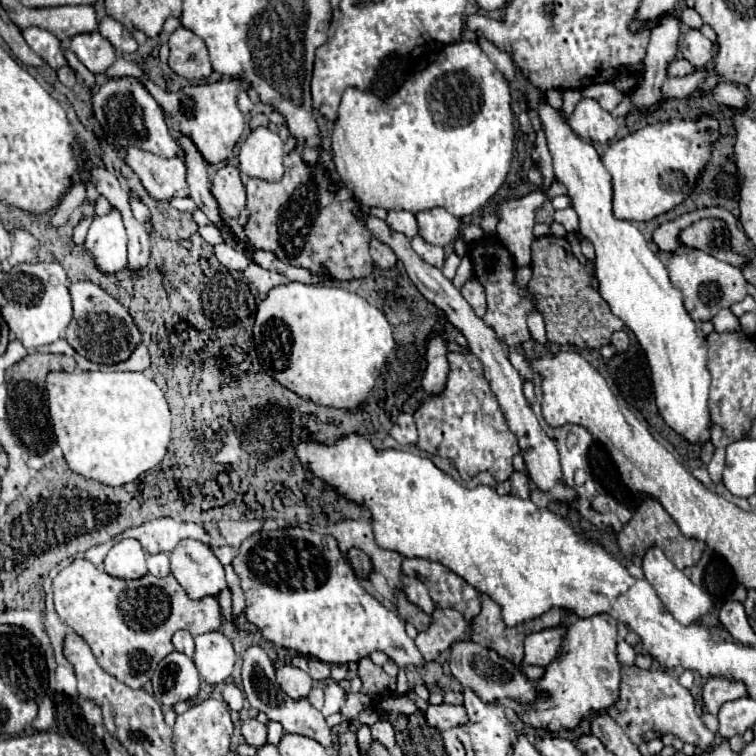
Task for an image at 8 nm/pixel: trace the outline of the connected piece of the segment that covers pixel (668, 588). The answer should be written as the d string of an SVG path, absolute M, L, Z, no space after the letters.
M651 548L645 556L643 556L643 572L647 582L655 588L655 592L659 594L659 598L663 600L665 608L685 626L699 622L701 616L705 616L707 612L713 610L713 602L709 594L705 590L701 590L701 586L695 586L681 570L677 570L671 560L659 550L659 548Z

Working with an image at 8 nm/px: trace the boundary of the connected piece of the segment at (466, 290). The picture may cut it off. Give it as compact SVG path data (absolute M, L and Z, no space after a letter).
M471 278L463 288L461 288L461 294L463 298L469 302L469 306L473 308L473 312L483 318L485 316L485 310L487 310L487 304L485 304L485 294L483 294L483 286Z

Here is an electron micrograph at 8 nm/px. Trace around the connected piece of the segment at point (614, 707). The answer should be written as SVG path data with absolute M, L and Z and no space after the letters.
M621 666L619 700L607 708L607 714L611 714L611 718L615 718L619 726L623 726L625 734L631 738L633 744L641 744L641 740L649 742L669 732L701 750L707 750L715 744L715 734L701 722L699 714L695 712L691 692L665 670L653 672L637 666Z

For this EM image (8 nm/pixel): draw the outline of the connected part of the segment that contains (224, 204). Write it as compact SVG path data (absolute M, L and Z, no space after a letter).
M223 166L217 170L211 192L219 202L219 210L231 218L237 218L245 208L245 186L235 166Z

